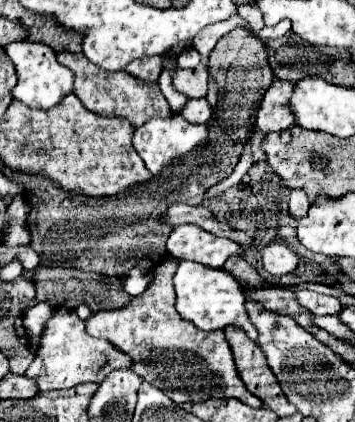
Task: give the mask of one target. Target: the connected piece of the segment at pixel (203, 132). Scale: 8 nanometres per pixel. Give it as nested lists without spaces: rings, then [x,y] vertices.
[[[175,114],[171,118],[153,118],[147,124],[135,128],[133,134],[133,146],[137,150],[137,154],[141,156],[141,160],[145,162],[147,170],[151,174],[159,174],[165,166],[169,166],[175,158],[181,158],[185,154],[189,154],[191,150],[205,146],[209,138],[209,130],[207,124],[191,124],[187,122],[181,114]]]

